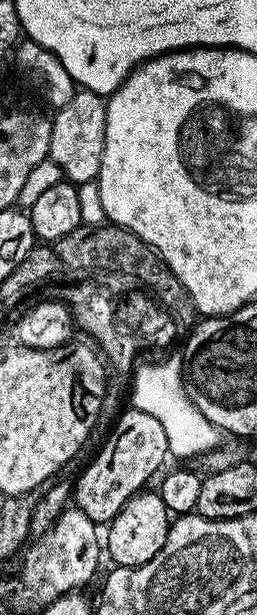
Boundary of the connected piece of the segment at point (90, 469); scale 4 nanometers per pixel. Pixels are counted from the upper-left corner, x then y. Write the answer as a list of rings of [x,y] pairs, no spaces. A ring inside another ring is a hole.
[[[131,407],[125,408],[112,425],[107,440],[96,449],[94,456],[83,466],[82,472],[75,478],[74,505],[97,523],[111,523],[129,499],[141,492],[147,486],[144,484],[152,476],[155,478],[165,468],[164,460],[169,460],[169,457],[166,431],[162,431],[162,423],[158,423],[158,419],[154,419],[154,415],[146,415],[146,411],[138,411]]]

